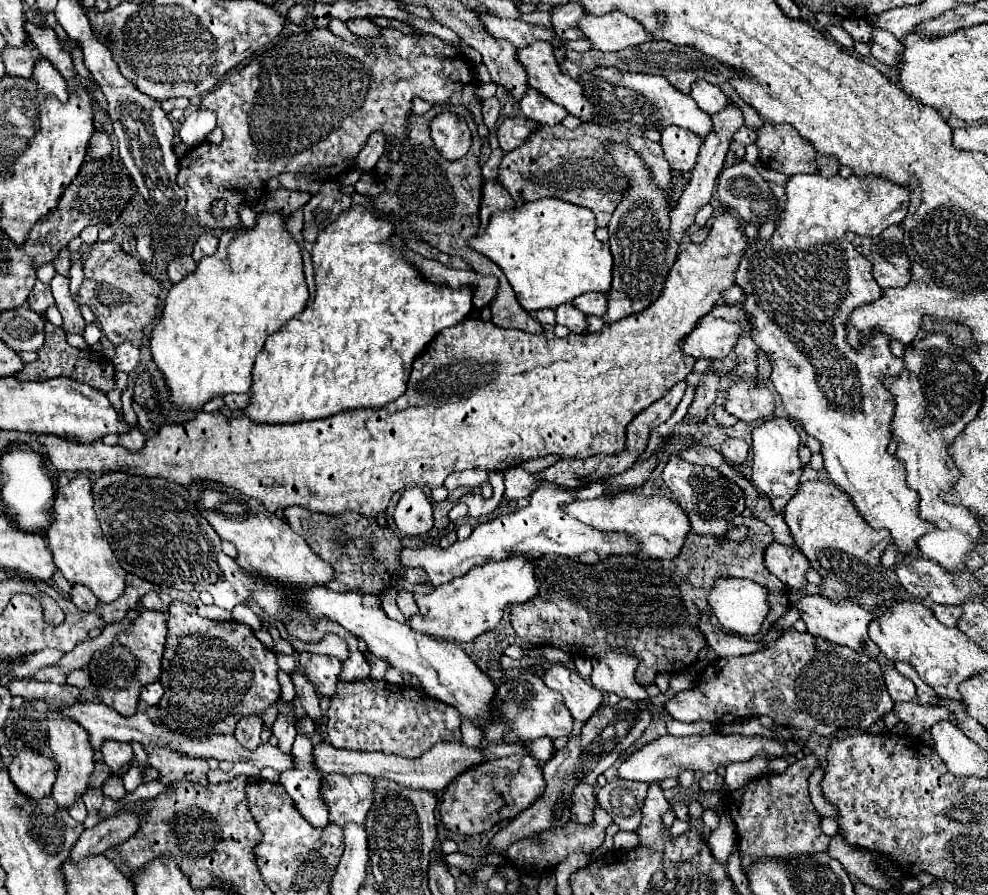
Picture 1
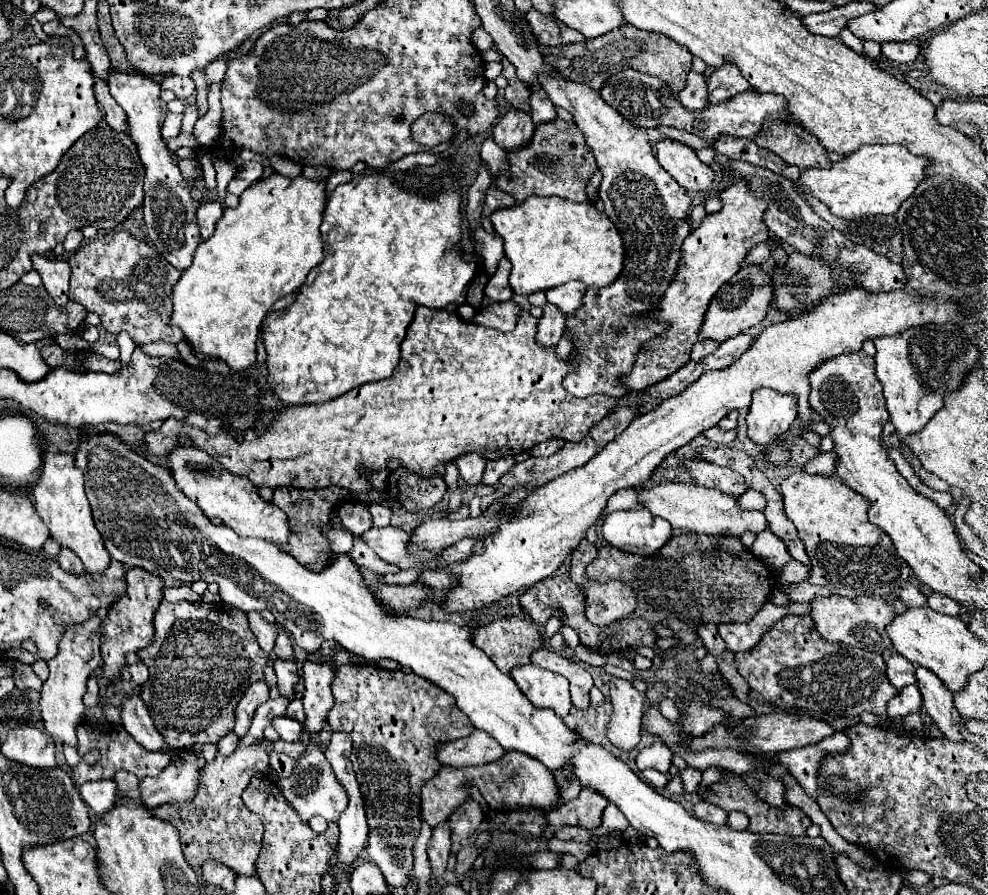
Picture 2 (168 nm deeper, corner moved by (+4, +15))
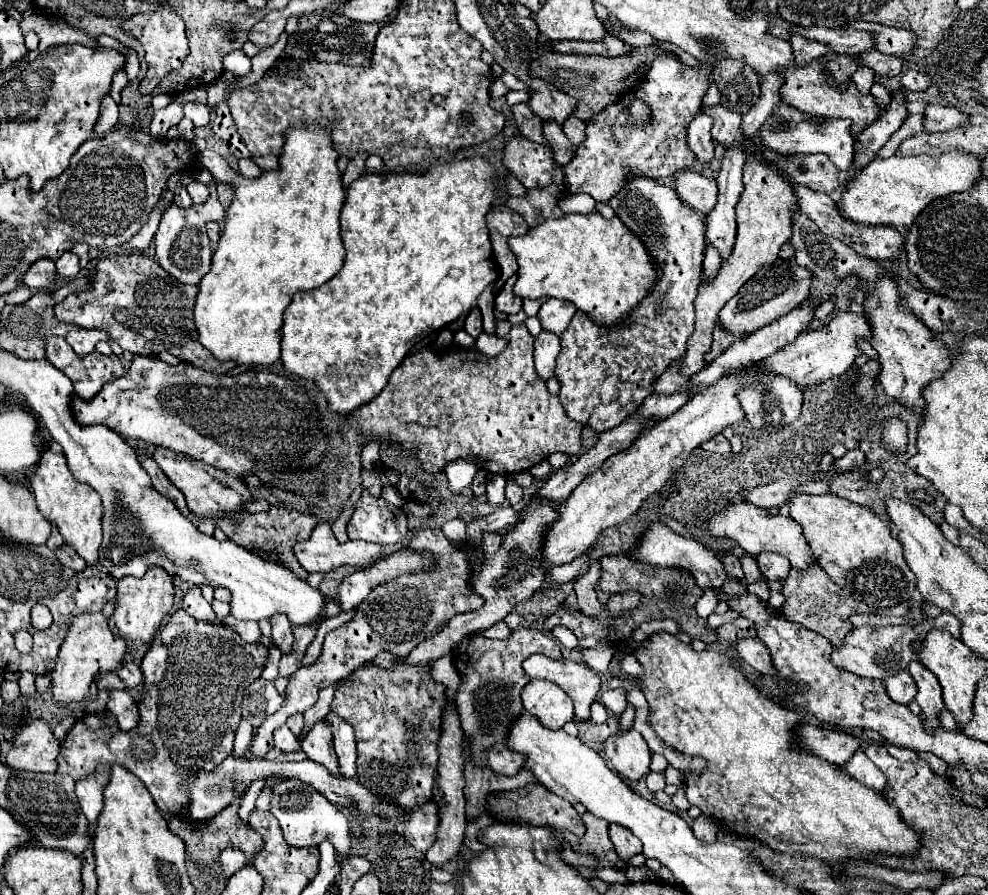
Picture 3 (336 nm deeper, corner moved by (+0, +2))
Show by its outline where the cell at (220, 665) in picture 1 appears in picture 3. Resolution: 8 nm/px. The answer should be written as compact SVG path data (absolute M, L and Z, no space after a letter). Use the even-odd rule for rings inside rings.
M176 610L142 658L144 686L136 730L130 730L126 740L110 738L110 712L78 718L60 746L58 772L80 780L96 772L110 774L110 766L118 762L144 782L162 814L190 824L192 820L184 814L188 794L182 794L182 780L196 774L204 762L220 764L232 754L234 732L242 718L240 698L250 682L260 678L266 656L268 648L264 644L248 644L222 624L200 622L184 610Z

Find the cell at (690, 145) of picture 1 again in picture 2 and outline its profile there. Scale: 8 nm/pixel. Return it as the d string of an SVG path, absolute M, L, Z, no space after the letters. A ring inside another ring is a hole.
M658 141L656 159L688 191L706 191L714 181L710 165L702 163L696 151L680 141Z

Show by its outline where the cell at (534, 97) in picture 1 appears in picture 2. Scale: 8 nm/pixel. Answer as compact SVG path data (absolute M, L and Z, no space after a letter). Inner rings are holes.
M538 89L530 95L530 115L534 119L534 123L544 123L544 121L552 121L556 119L556 109L552 105L552 101L548 99L548 93L544 93L544 89Z

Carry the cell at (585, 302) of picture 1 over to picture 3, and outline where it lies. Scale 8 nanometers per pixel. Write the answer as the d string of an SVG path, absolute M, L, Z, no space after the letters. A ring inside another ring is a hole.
M546 300L540 310L538 310L538 320L542 324L542 330L548 330L548 332L554 332L554 334L562 334L562 330L570 324L572 316L576 314L576 308L570 306L568 302L564 300Z

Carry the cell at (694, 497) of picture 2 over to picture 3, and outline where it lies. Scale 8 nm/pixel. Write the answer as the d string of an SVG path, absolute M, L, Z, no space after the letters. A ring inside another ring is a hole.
M738 502L734 506L728 506L724 512L720 512L718 516L714 516L706 528L714 534L714 536L726 536L726 538L732 538L736 540L746 552L750 554L760 554L760 552L780 552L784 554L792 568L798 568L798 570L808 570L812 564L818 564L816 562L816 556L812 554L804 534L802 534L802 528L796 524L796 520L792 518L786 518L786 516L772 516L768 510L760 510L758 506L752 506L748 502Z

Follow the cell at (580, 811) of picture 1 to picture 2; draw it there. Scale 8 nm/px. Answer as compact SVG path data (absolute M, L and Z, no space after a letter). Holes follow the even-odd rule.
M582 789L578 799L572 799L568 805L556 807L550 811L550 815L546 815L544 833L540 839L548 841L550 829L558 831L562 825L578 825L586 829L600 825L600 817L606 805L608 805L608 799L600 797L596 789Z

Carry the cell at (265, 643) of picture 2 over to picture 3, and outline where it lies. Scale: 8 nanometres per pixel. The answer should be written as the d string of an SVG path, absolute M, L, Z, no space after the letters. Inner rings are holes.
M228 616L228 618L224 618L224 624L230 630L238 632L246 642L258 642L260 640L260 628L256 622L242 622L242 620L236 620L234 616Z

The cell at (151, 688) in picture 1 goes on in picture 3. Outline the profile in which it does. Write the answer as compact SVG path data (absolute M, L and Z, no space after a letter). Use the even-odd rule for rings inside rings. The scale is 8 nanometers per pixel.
M132 662L124 664L124 666L118 670L118 676L120 676L120 680L126 684L126 688L130 688L130 690L138 688L138 686L142 684L142 680L144 680L140 668L138 668L136 664L132 664Z

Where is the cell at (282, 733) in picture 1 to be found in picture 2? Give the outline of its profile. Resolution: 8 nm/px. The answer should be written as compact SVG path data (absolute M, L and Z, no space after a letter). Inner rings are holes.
M274 661L274 671L278 675L278 691L280 695L288 697L288 701L294 699L294 685L298 683L298 665L294 661Z

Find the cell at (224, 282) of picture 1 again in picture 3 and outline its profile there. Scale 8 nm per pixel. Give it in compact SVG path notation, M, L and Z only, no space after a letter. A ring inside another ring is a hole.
M296 126L286 134L278 170L262 172L258 178L234 174L234 200L226 212L218 250L212 256L212 270L202 278L194 306L200 344L218 360L234 360L240 366L274 364L280 358L282 314L292 296L318 288L344 266L346 250L340 236L340 210L346 202L346 188L336 164L338 158L332 146L332 126Z

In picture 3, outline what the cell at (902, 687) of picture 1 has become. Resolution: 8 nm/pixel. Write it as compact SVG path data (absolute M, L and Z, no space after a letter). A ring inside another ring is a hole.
M900 672L886 680L886 694L898 704L908 704L916 696L916 684L908 672Z

